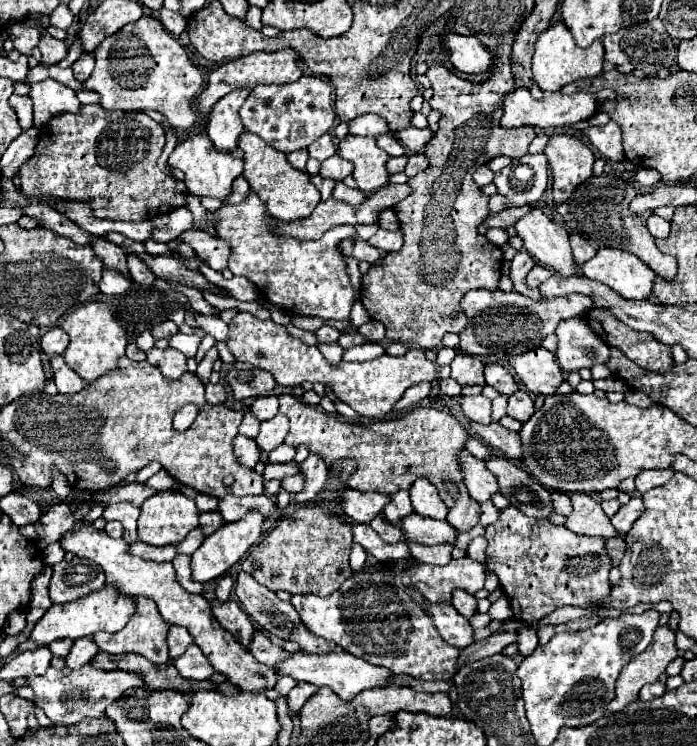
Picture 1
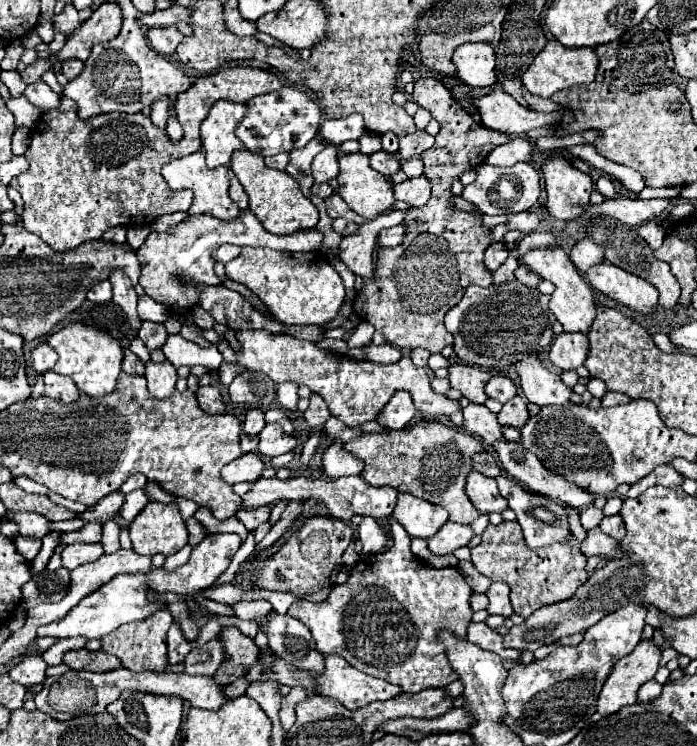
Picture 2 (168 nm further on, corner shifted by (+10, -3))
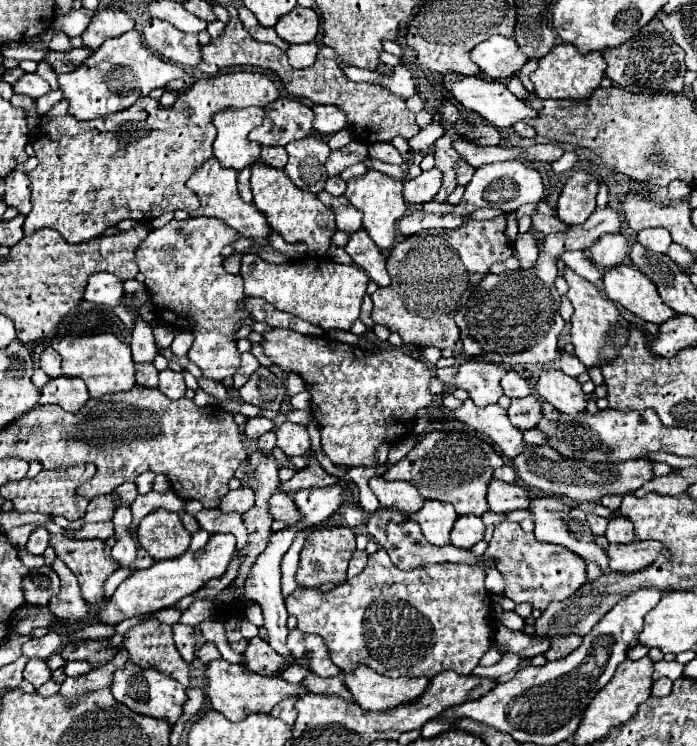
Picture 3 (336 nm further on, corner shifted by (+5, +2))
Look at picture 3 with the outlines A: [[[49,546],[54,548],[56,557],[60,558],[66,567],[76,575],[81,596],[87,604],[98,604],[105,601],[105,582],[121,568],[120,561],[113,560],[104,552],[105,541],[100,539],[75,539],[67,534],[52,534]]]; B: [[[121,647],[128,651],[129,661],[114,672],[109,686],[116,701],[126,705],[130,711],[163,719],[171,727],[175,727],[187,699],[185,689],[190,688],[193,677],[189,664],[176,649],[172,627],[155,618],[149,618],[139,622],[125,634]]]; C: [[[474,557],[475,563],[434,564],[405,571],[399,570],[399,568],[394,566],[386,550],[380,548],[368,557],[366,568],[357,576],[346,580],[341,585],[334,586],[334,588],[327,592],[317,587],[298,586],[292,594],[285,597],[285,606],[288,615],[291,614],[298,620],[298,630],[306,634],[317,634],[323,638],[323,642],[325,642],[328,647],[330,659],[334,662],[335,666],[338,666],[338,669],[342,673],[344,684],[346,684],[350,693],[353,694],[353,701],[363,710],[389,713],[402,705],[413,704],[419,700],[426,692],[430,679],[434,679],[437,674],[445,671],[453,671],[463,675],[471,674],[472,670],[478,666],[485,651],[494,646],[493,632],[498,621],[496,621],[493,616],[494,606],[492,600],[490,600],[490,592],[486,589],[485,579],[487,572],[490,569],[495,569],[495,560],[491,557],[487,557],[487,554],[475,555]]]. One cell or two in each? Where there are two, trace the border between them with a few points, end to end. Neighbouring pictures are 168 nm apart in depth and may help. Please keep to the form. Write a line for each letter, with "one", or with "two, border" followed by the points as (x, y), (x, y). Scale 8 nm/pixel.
A: one
B: two, border (129, 661), (131, 660), (141, 667), (154, 666), (173, 677), (185, 688)
C: two, border (342, 674), (362, 664), (390, 677), (427, 676), (430, 678)

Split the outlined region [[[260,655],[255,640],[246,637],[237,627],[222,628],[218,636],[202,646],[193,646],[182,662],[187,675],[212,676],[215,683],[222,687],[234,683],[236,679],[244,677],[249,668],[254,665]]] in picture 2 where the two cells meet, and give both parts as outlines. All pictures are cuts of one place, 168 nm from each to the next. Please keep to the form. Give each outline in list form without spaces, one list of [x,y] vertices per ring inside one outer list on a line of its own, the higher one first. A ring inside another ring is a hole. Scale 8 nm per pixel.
[[[234,626],[222,628],[217,637],[222,645],[224,658],[212,678],[224,687],[245,676],[249,668],[258,661],[260,649],[255,640],[246,637]]]
[[[216,637],[202,646],[193,646],[182,662],[182,672],[191,676],[213,676],[223,658],[223,648]]]

